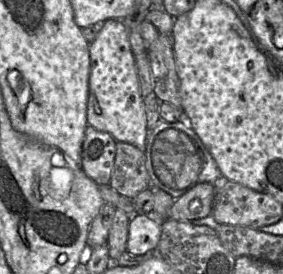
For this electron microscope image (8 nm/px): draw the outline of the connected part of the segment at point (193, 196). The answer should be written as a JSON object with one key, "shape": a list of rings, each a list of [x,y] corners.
{"shape":[[[199,183],[175,200],[168,218],[190,221],[204,218],[212,214],[214,199],[215,185]]]}

